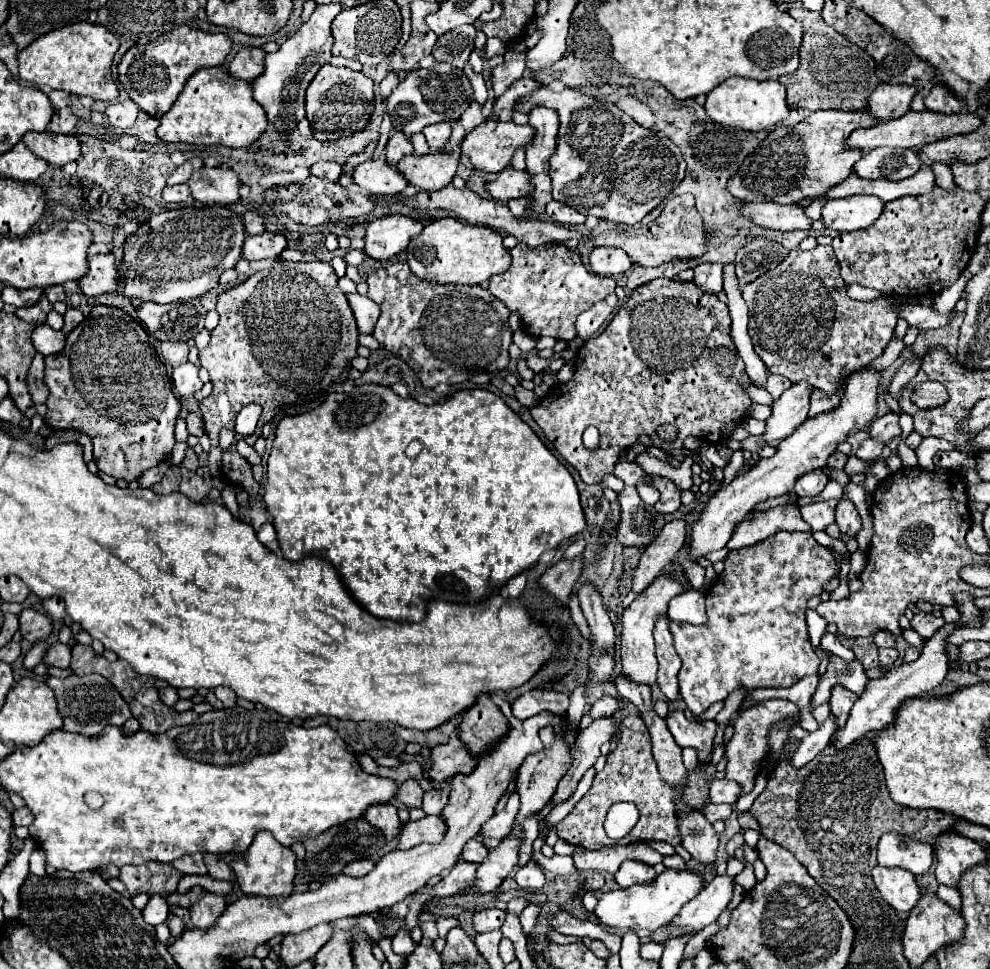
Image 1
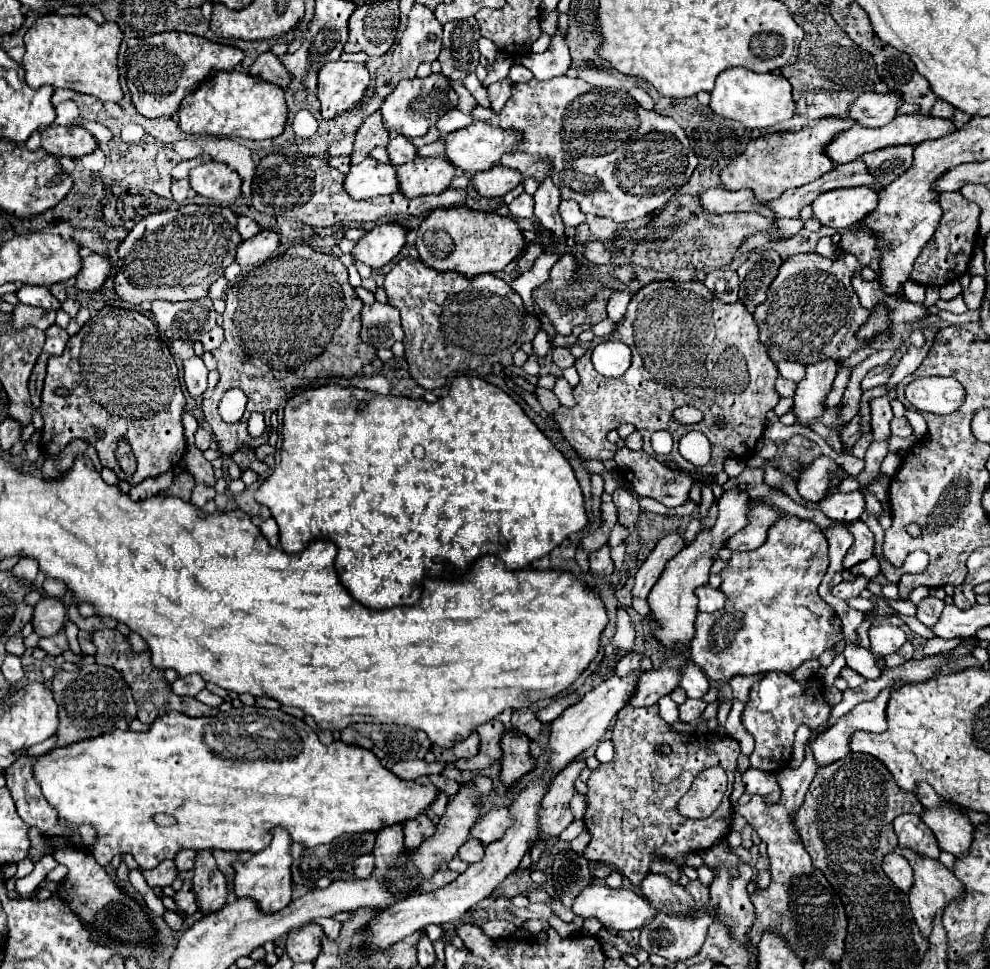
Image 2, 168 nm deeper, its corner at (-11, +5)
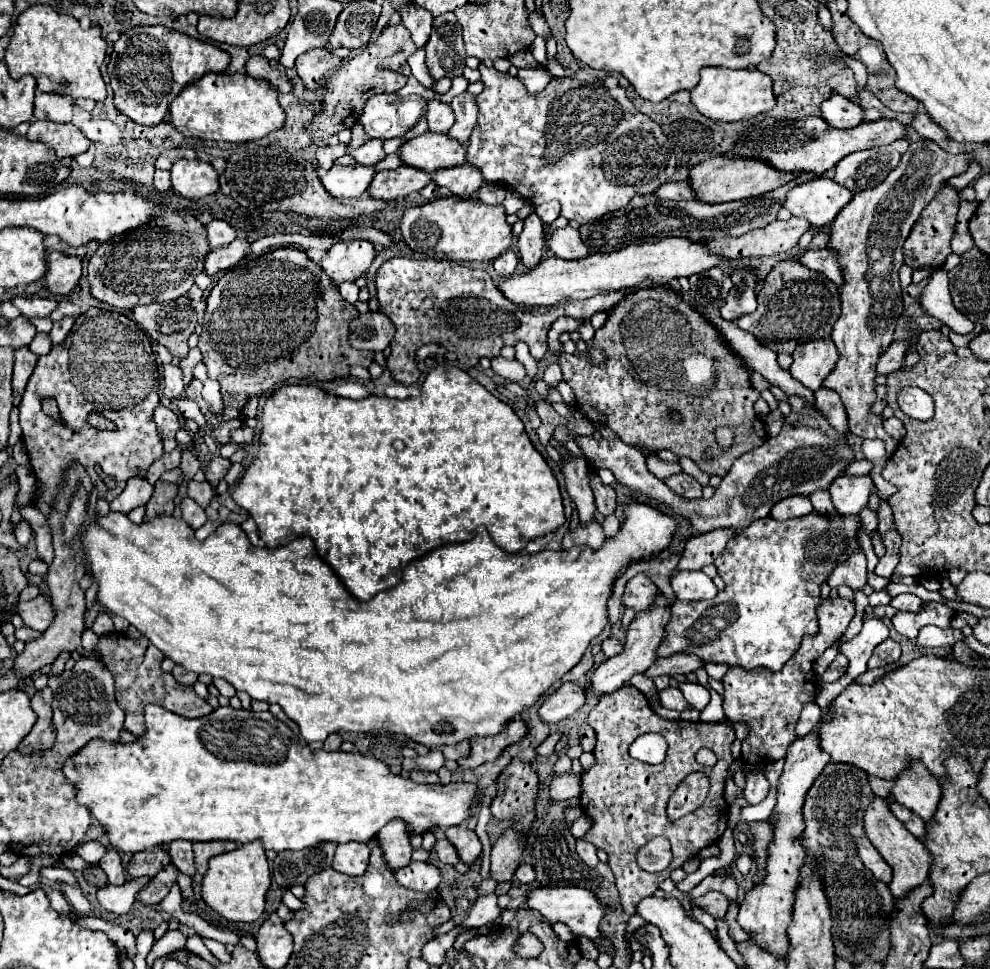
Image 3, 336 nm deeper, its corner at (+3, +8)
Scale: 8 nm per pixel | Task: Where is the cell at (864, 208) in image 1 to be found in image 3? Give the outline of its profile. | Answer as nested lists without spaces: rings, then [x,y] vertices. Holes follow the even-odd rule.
[[[816,177],[816,181],[808,181],[788,191],[784,207],[796,215],[806,219],[814,227],[830,225],[836,213],[854,197],[850,189],[836,183],[830,177]]]

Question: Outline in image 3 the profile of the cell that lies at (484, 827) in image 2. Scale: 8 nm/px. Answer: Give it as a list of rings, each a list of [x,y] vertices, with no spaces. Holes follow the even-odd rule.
[[[460,825],[460,827],[448,827],[444,833],[446,833],[446,839],[458,849],[460,859],[466,865],[472,865],[478,859],[480,851],[482,851],[482,845],[480,845],[478,835],[472,829]]]

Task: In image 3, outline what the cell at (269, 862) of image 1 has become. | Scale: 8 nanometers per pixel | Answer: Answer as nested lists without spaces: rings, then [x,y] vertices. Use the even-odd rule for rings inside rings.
[[[252,841],[210,861],[210,869],[202,879],[202,897],[208,909],[222,915],[228,923],[252,923],[266,909],[266,893],[270,889],[270,867],[262,841]]]

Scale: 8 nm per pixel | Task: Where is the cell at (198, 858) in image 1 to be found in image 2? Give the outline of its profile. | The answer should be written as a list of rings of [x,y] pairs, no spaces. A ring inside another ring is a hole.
[[[184,848],[182,852],[178,852],[178,854],[174,856],[174,864],[176,864],[178,872],[188,872],[188,870],[192,870],[192,866],[194,866],[194,854],[196,854],[196,852]]]

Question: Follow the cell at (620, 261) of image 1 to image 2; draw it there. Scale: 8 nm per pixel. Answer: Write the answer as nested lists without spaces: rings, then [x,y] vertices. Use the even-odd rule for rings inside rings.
[[[598,240],[586,242],[586,244],[582,246],[582,254],[586,256],[586,260],[588,260],[590,264],[596,264],[596,266],[610,264],[610,250],[604,246],[604,242],[598,242]]]

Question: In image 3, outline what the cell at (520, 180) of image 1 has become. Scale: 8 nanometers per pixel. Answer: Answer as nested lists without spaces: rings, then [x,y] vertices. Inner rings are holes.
[[[468,163],[432,173],[432,181],[438,187],[450,189],[450,193],[454,193],[458,197],[470,197],[486,183],[484,177],[480,175],[480,169],[476,169],[474,165],[468,165]]]

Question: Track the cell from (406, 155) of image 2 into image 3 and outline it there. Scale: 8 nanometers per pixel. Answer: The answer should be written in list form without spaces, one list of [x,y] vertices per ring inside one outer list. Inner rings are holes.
[[[368,139],[362,147],[348,151],[360,165],[376,165],[386,157],[380,139]]]

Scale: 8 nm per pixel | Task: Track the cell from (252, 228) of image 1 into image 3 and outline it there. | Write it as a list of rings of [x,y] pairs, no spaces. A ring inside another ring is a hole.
[[[212,219],[206,225],[206,231],[208,231],[208,239],[210,239],[212,247],[230,245],[236,239],[236,229],[224,219]]]

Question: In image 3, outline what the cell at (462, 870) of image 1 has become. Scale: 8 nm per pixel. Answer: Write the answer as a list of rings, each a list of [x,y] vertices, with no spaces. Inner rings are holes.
[[[412,861],[410,865],[396,871],[396,879],[400,881],[400,885],[404,885],[408,889],[432,893],[438,889],[438,885],[442,881],[442,871],[434,863]]]

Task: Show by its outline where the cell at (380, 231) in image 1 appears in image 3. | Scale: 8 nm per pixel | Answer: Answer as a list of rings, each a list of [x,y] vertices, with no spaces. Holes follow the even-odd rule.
[[[366,239],[338,241],[328,249],[320,265],[328,273],[328,277],[332,277],[336,285],[340,285],[342,281],[356,281],[372,265],[374,257],[376,249]]]

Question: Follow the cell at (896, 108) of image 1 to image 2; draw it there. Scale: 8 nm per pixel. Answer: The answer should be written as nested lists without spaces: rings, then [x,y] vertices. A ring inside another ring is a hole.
[[[866,92],[850,104],[848,116],[854,122],[862,124],[864,128],[880,128],[894,120],[900,102],[902,98],[898,92],[888,92],[888,94]]]

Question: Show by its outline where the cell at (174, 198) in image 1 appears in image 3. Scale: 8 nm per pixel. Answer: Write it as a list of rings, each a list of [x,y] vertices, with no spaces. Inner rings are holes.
[[[156,171],[154,173],[154,187],[160,191],[160,193],[166,193],[172,189],[170,185],[170,173],[168,171]]]

